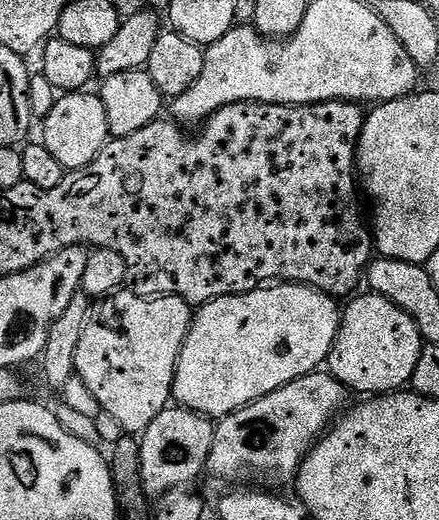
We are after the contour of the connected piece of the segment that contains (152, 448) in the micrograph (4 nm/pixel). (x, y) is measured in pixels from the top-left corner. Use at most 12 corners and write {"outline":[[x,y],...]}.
{"outline":[[168,408],[140,435],[147,495],[206,470],[215,423]]}

